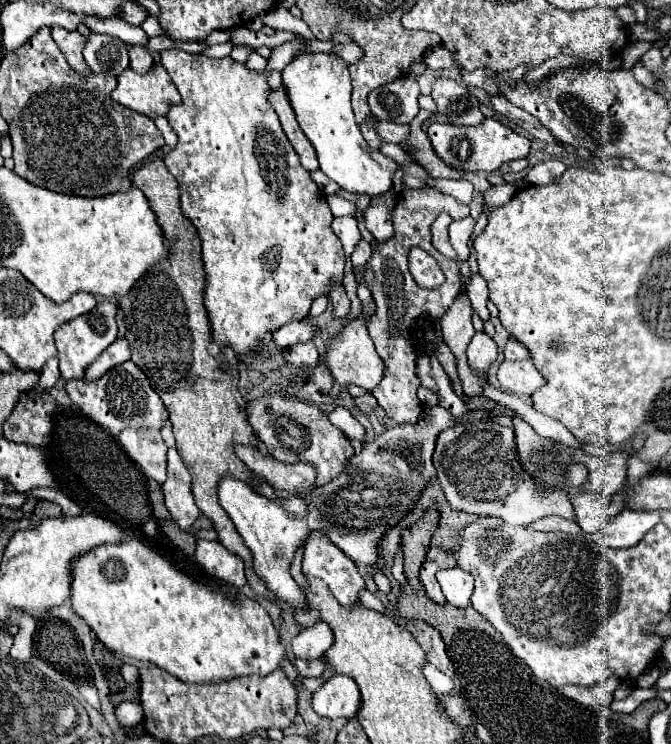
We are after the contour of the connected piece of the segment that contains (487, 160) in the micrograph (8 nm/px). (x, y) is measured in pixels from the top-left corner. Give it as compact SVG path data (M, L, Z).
M484 118L476 126L454 126L454 124L446 124L446 122L434 122L428 128L428 138L432 140L436 154L446 164L450 164L456 170L466 170L466 172L500 170L500 166L510 160L526 158L528 150L530 150L530 140L526 136L516 134L514 130L500 124L496 118Z

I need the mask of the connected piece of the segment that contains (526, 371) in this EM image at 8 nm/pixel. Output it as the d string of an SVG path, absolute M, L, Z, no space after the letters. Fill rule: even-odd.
M528 358L520 362L502 362L498 368L498 382L504 392L528 398L544 384L544 376Z

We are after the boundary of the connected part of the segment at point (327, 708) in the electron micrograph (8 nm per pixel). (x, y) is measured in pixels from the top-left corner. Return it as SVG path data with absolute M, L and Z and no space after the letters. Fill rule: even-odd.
M332 676L312 696L314 712L328 718L352 718L360 706L360 692L350 676Z

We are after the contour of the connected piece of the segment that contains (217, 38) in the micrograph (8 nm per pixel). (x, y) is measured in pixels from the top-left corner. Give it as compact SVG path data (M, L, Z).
M216 30L208 36L208 38L205 38L204 40L200 40L200 42L206 43L209 46L216 45L216 44L222 44L230 41L230 31L229 30Z

